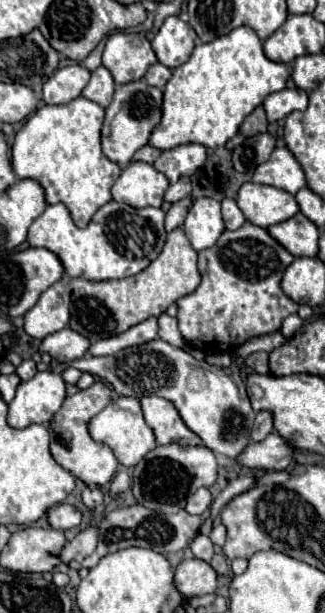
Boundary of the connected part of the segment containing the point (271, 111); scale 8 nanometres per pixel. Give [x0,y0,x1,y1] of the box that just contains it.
[265,89,307,123]

